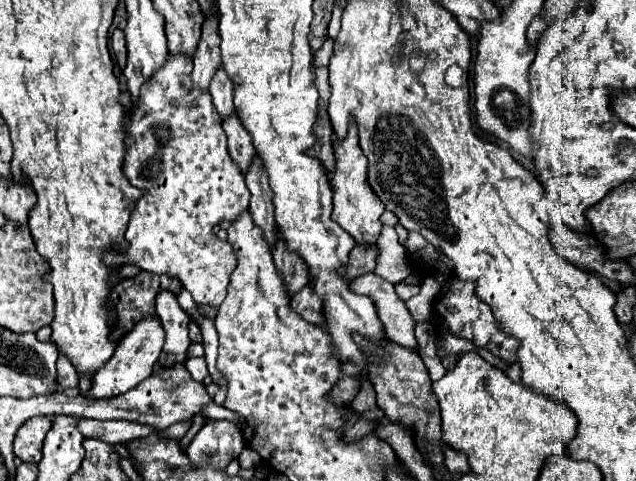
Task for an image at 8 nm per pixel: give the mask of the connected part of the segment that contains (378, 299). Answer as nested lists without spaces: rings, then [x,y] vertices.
[[[369,273],[353,279],[351,289],[361,295],[369,295],[375,299],[379,319],[385,327],[387,339],[391,339],[397,345],[409,347],[413,351],[419,349],[415,339],[415,319],[409,313],[405,301],[399,299],[395,293],[395,285],[385,281],[383,277]]]

